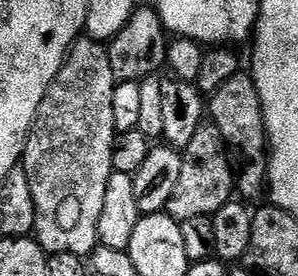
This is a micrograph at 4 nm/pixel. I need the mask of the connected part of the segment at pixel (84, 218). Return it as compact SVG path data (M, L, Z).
M80 38L67 51L57 78L48 86L37 110L35 124L27 135L21 166L27 171L29 186L33 190L37 221L33 236L48 254L68 252L87 258L99 244L98 223L113 171L113 142L117 135L113 118L116 85L108 49L98 40Z

